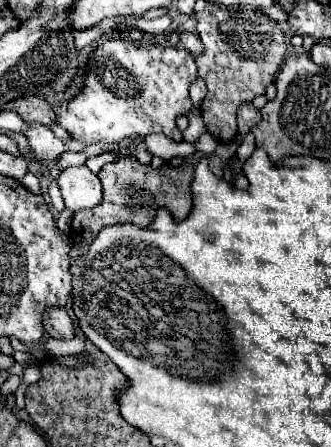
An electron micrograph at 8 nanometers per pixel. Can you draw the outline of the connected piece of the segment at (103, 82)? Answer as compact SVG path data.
M111 39L97 47L97 51L89 57L87 63L87 81L85 89L67 103L65 107L55 107L57 121L63 129L71 133L77 141L83 141L87 145L103 141L103 143L121 143L127 137L135 135L151 135L151 133L163 133L171 141L183 141L183 133L177 127L177 117L185 115L193 103L189 97L189 85L197 81L197 65L189 51L181 49L163 49L163 47L135 47L129 41L123 39Z

